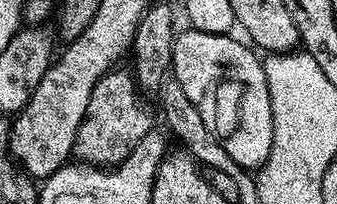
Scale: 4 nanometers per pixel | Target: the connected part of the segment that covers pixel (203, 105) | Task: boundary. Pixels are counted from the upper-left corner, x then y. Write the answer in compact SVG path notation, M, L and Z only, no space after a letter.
M190 27L184 30L184 33L182 30L176 36L173 47L171 68L174 80L178 81L181 91L189 95L201 119L205 119L205 127L209 127L209 131L219 140L221 147L229 151L229 159L233 159L233 163L248 171L258 170L269 159L269 151L273 147L273 115L262 60L258 56L255 58L254 48L248 47L242 40L234 41L234 36L206 33Z

